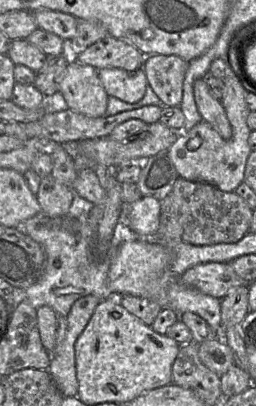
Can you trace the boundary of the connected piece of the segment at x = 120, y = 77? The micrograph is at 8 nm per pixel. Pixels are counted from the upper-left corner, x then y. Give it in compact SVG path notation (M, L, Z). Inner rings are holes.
M104 68L98 70L98 76L108 96L126 103L137 103L142 100L148 85L142 68L135 71Z

